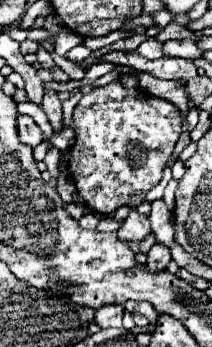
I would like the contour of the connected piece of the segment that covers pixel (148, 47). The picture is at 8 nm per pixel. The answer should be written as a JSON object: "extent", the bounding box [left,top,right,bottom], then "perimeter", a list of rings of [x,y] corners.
{"extent":[137,39,163,59],"perimeter":[[[155,39],[143,41],[143,43],[137,47],[137,53],[143,55],[143,57],[147,57],[147,59],[157,59],[157,57],[163,55],[163,53],[161,53],[161,43],[155,41]]]}

